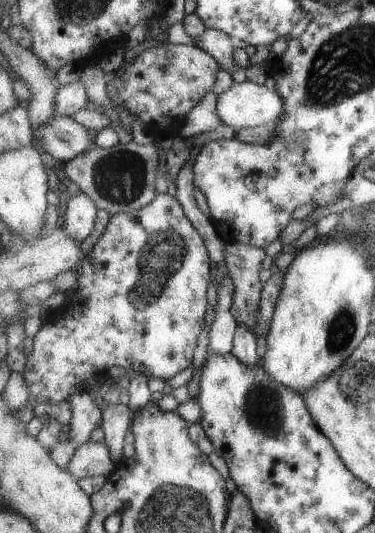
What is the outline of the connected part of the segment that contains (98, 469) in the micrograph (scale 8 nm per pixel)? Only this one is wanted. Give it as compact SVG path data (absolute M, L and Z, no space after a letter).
M106 442L80 445L68 471L78 480L88 476L109 476L118 466Z

